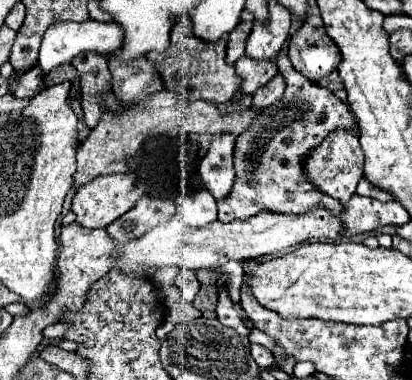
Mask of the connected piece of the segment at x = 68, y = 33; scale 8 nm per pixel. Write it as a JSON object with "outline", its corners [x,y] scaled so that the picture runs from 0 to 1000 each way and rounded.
{"outline":[[[233,53],[141,58],[107,84],[102,121],[92,137],[92,168],[97,168],[102,189],[117,195],[126,179],[136,179],[146,168],[170,168],[175,153],[199,137],[238,137],[248,147],[262,147],[291,126],[296,105],[301,105],[301,79],[277,58],[233,58]]]}

